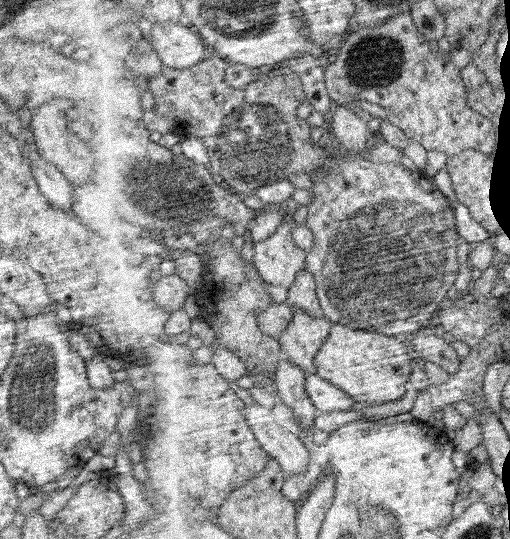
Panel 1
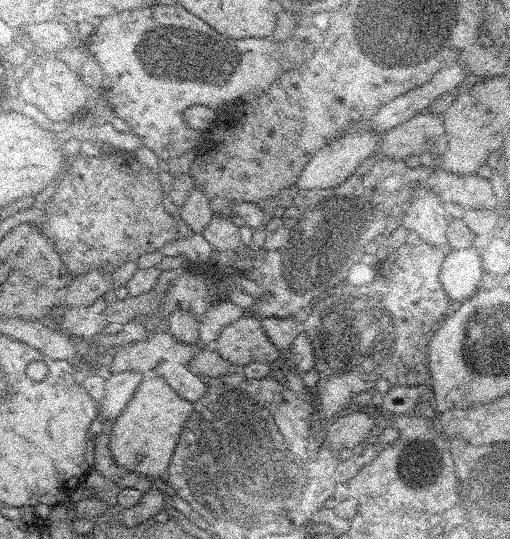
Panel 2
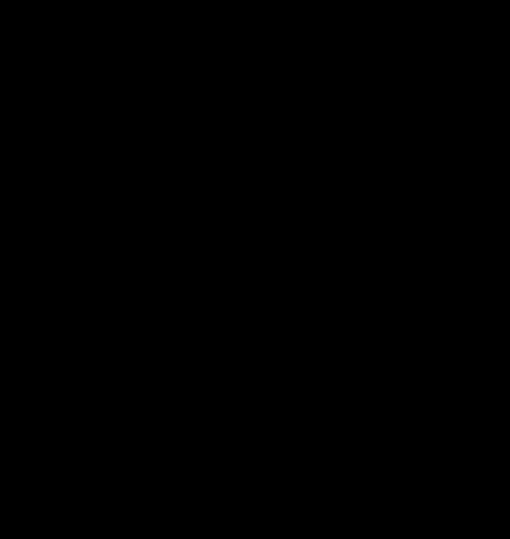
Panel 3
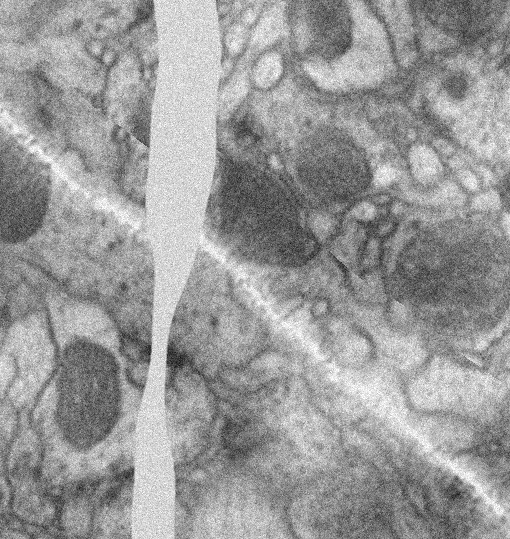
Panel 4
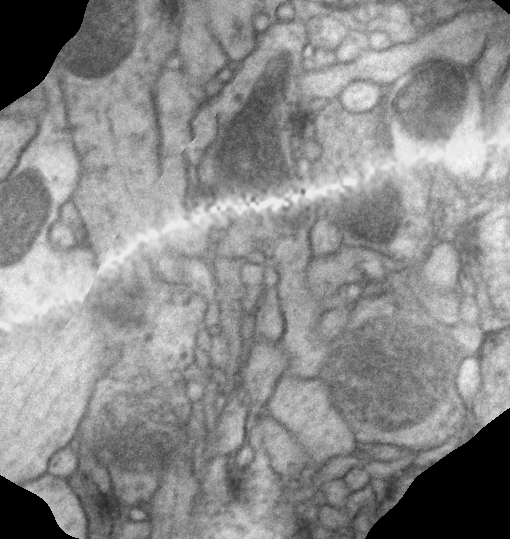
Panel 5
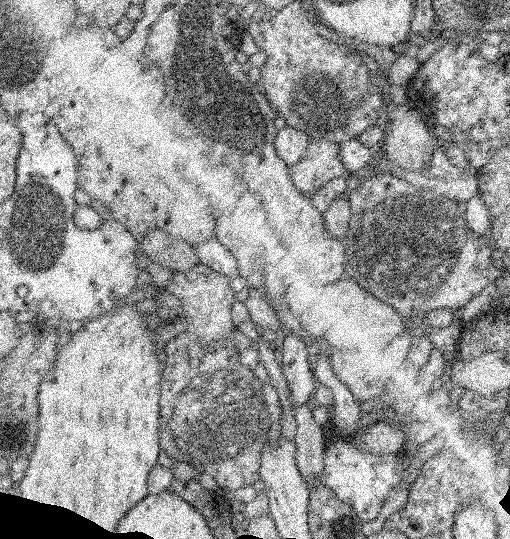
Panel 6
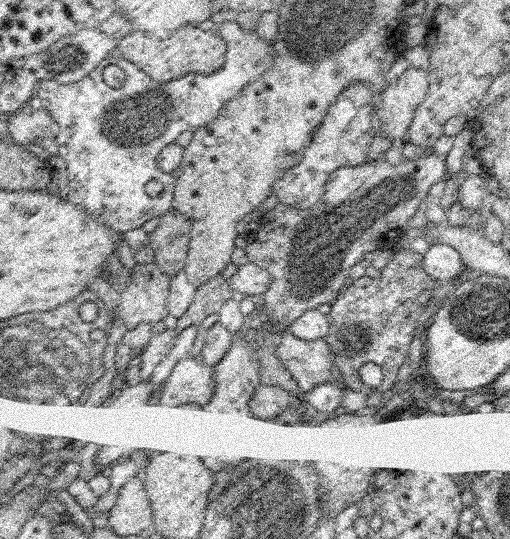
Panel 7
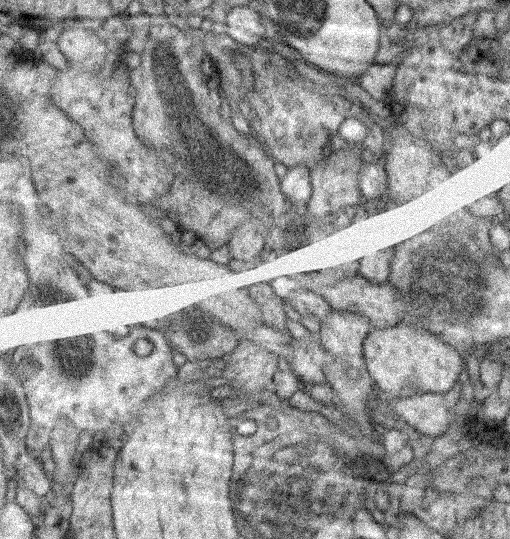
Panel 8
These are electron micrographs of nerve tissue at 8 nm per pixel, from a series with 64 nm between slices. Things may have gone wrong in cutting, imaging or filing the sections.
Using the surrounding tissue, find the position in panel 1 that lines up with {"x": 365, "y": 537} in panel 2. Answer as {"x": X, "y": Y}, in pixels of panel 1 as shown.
{"x": 443, "y": 132}

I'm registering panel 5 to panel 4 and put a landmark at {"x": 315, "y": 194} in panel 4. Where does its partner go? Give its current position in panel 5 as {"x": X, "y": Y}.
{"x": 335, "y": 209}

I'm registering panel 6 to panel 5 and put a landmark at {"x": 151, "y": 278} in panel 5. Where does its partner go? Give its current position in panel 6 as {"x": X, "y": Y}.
{"x": 164, "y": 274}

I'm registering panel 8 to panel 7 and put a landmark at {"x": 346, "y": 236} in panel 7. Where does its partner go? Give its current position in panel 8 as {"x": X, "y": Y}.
{"x": 204, "y": 135}

